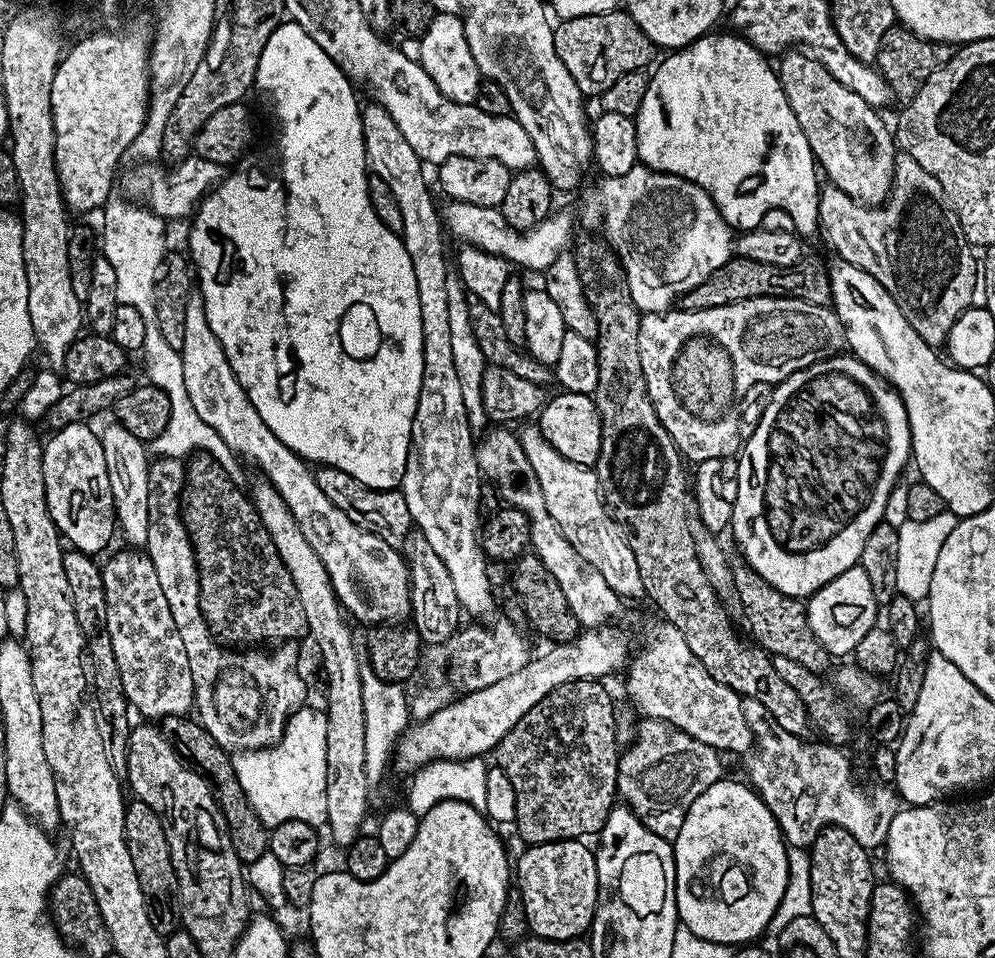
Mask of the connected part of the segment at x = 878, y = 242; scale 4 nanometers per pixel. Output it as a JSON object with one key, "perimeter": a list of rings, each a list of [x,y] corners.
{"perimeter":[[[901,155],[896,162],[896,176],[892,179],[892,193],[882,206],[861,204],[850,198],[842,190],[831,186],[820,190],[820,228],[828,235],[832,248],[839,259],[846,264],[858,266],[870,273],[898,302],[906,322],[918,330],[922,339],[933,346],[945,343],[958,318],[964,311],[973,307],[972,295],[978,292],[978,260],[972,257],[973,245],[968,243],[960,225],[958,214],[948,201],[948,195],[942,190],[942,182],[934,174],[926,174],[918,162],[909,156]]]}

